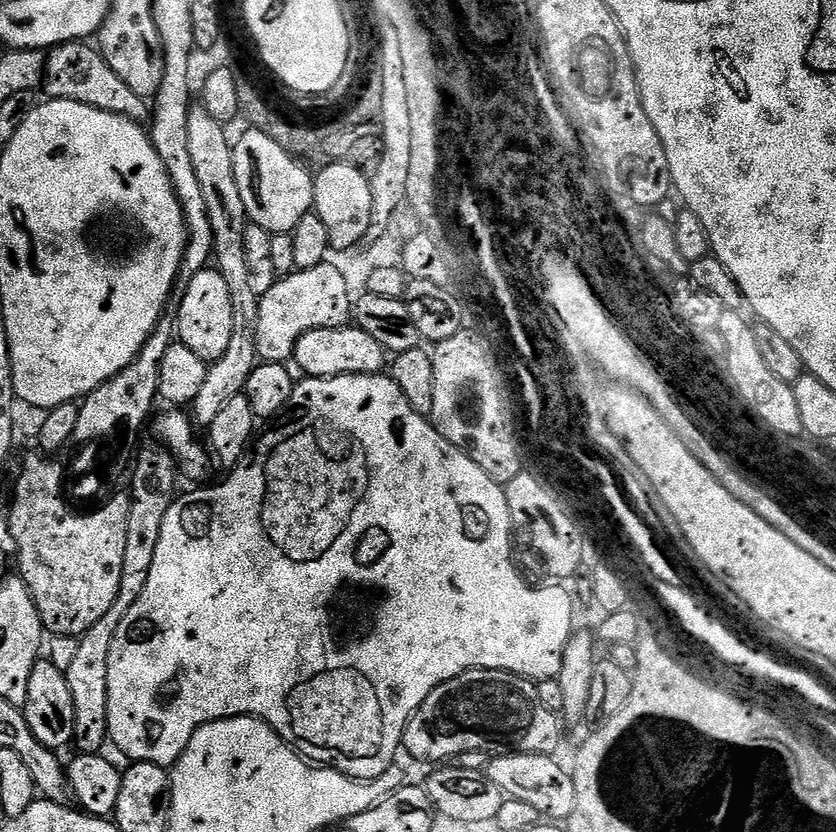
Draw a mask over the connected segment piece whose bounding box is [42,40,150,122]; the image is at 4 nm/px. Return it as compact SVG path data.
M72 40L68 44L58 44L47 53L44 62L42 83L43 95L49 100L73 100L86 106L94 106L98 110L113 112L119 116L129 116L137 122L149 119L150 108L145 97L134 94L114 70L105 62L103 56L91 43Z

